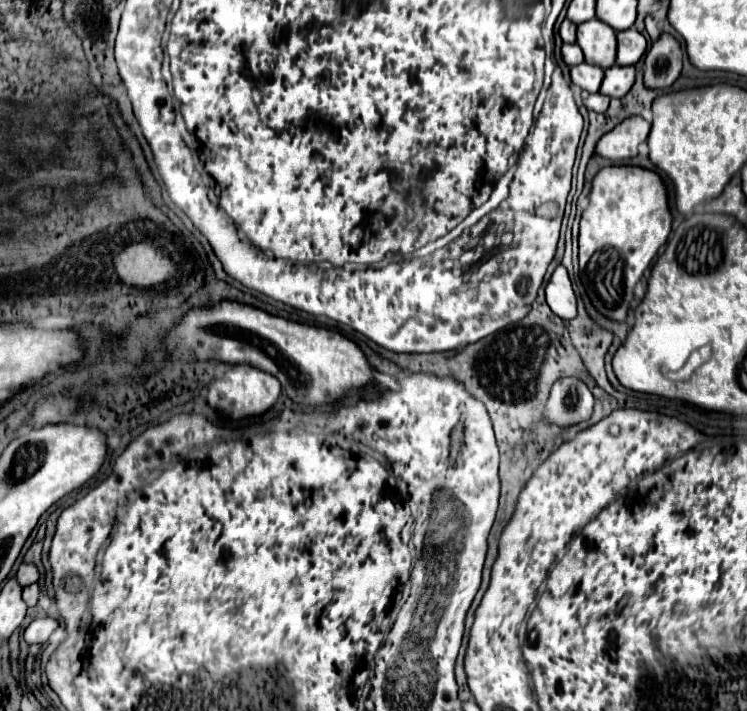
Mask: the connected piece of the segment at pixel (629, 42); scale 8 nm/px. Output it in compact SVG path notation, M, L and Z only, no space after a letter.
M635 28L617 32L617 64L619 66L637 64L637 60L643 56L645 48L647 48L645 36L639 34Z

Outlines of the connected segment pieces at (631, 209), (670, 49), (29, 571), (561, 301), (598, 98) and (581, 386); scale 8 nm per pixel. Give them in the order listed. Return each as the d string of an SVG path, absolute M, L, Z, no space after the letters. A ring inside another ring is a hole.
M609 166L593 178L591 204L581 216L579 272L591 304L605 318L625 322L633 288L671 232L667 190L661 178L637 166Z
M663 34L645 56L645 86L649 90L669 88L681 74L681 48L675 38Z
M21 564L19 570L17 570L17 574L15 574L15 580L23 588L29 586L29 584L33 584L33 582L37 582L37 578L39 578L39 572L37 572L37 568L33 564Z
M557 266L547 288L547 304L553 310L553 314L557 314L559 318L571 320L577 314L577 300L575 300L575 292L567 274L565 266Z
M583 92L583 104L589 108L589 110L595 110L595 112L605 112L609 108L609 96L603 96L603 94L591 94L591 92Z
M561 378L553 384L543 422L549 426L567 428L589 420L593 414L593 394L579 378Z

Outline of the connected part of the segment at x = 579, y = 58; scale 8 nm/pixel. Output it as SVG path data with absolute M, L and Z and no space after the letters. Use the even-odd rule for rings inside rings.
M563 44L561 54L563 54L563 60L567 66L575 66L575 64L583 62L583 52L581 52L579 44Z

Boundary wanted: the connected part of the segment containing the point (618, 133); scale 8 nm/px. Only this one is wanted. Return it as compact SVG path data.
M627 118L621 126L613 128L601 142L597 142L595 152L605 160L629 160L637 156L637 146L647 140L651 124L643 118Z

